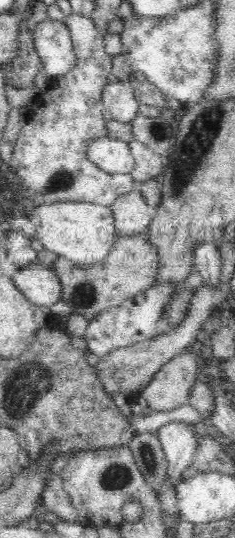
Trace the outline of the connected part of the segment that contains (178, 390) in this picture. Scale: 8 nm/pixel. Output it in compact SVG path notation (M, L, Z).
M185 350L161 367L155 376L141 390L153 412L175 410L187 404L193 384L198 380L203 358L197 353Z

